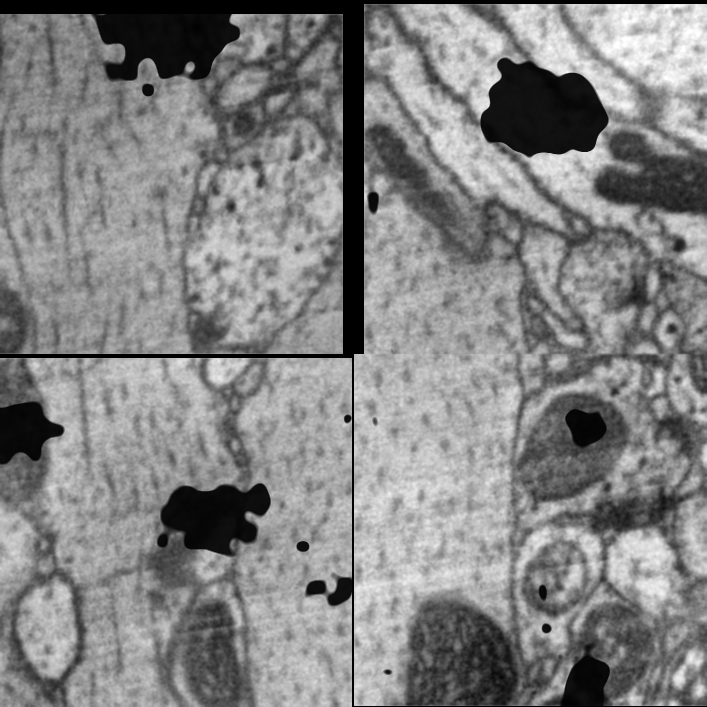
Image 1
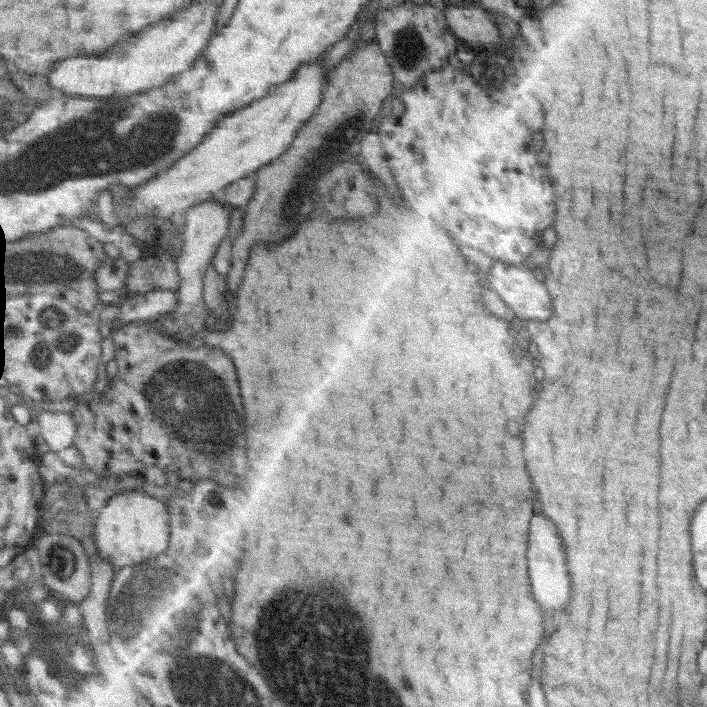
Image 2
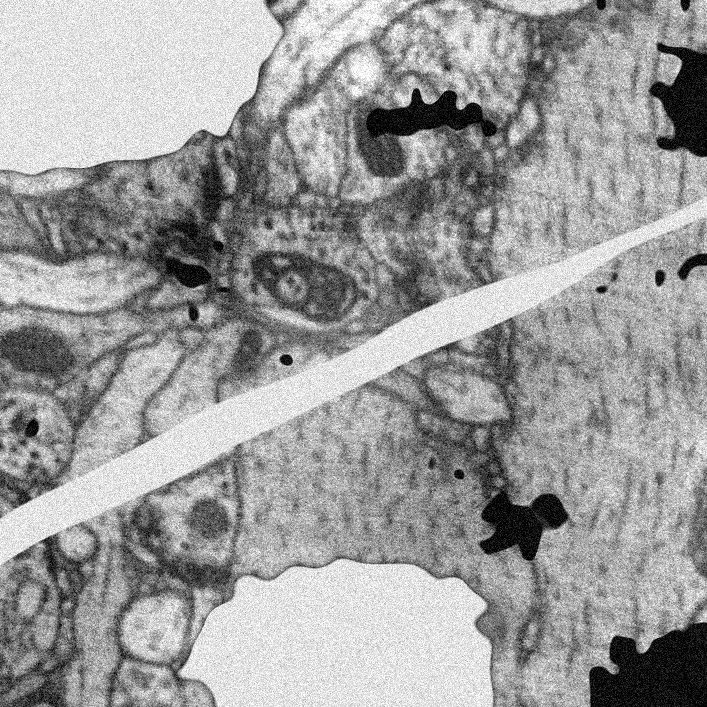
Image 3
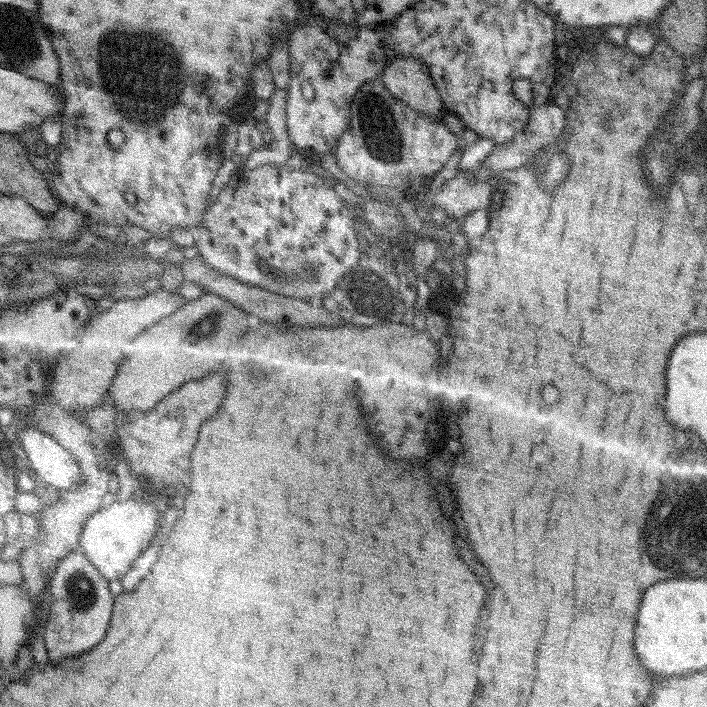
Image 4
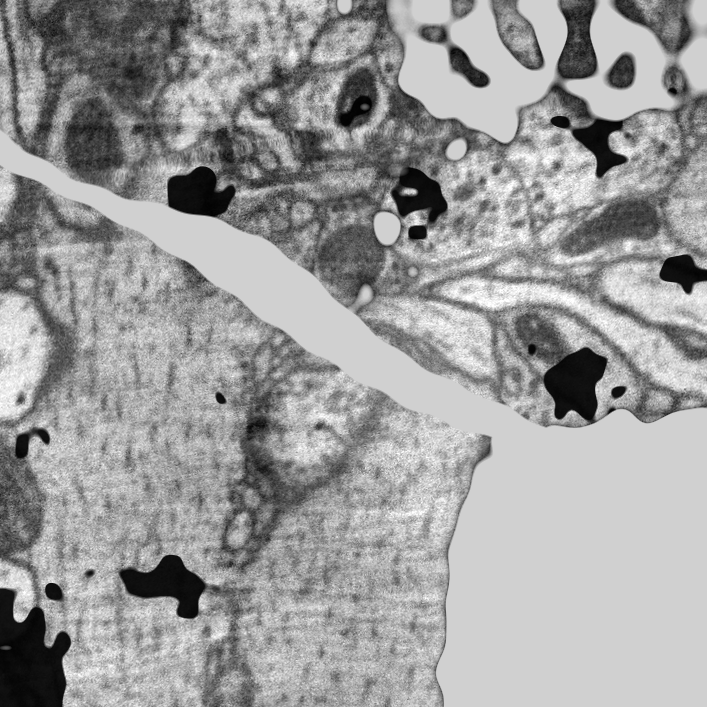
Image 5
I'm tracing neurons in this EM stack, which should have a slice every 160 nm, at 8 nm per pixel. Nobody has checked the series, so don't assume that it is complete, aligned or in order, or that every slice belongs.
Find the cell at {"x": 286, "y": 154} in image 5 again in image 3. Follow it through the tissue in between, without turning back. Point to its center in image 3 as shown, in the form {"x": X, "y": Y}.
{"x": 529, "y": 122}

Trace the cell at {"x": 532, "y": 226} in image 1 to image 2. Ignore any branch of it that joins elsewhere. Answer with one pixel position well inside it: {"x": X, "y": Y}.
{"x": 207, "y": 224}

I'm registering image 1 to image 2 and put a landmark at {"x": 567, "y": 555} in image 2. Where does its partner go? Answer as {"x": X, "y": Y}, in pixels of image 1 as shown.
{"x": 202, "y": 620}

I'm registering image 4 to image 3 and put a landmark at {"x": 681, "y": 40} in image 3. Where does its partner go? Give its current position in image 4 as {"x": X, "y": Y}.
{"x": 696, "y": 64}

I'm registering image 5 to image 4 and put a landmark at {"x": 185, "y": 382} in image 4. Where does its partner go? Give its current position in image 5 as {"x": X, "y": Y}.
{"x": 539, "y": 364}

